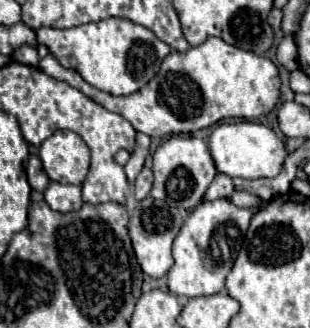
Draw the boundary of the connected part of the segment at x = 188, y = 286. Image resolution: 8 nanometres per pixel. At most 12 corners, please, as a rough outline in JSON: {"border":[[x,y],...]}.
{"border":[[202,201],[174,239],[172,295],[220,293],[256,209]]}

